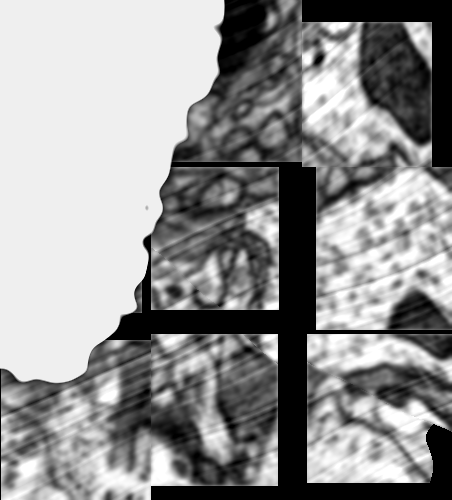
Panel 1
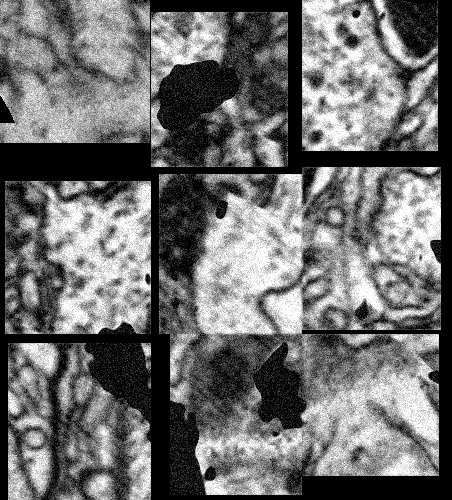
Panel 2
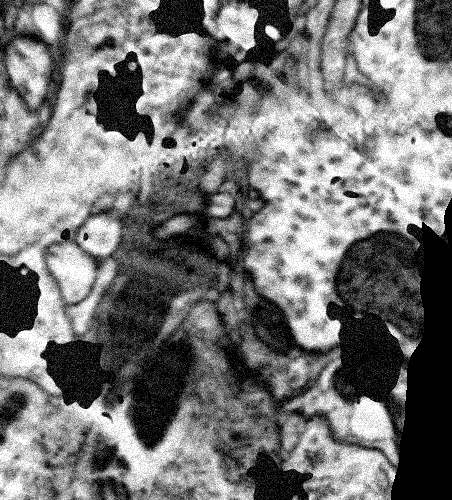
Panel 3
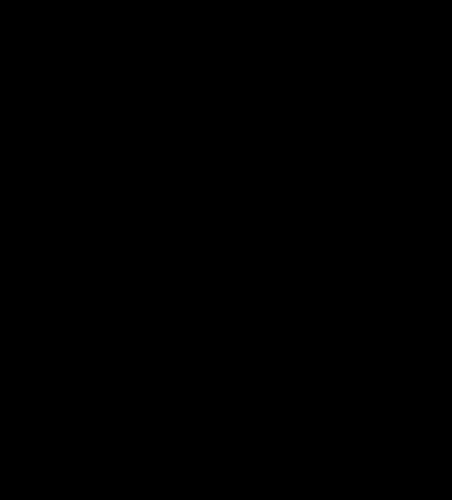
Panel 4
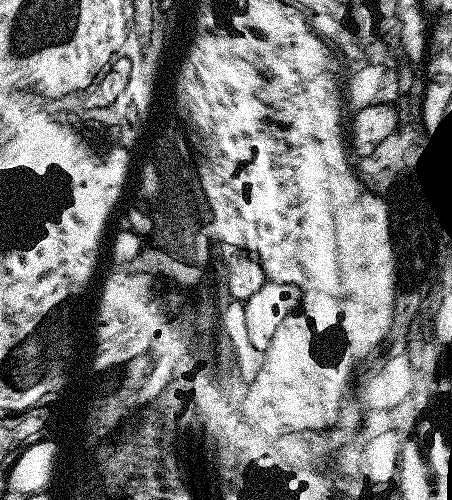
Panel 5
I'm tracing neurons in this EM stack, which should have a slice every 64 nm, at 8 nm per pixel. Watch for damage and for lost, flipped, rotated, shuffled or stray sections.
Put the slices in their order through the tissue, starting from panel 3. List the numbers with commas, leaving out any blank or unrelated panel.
3, 5, 2, 1

